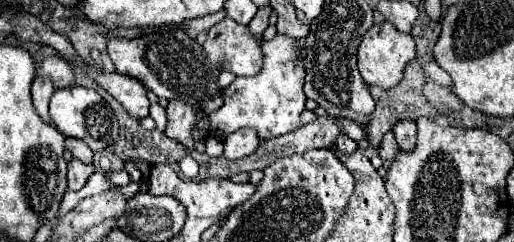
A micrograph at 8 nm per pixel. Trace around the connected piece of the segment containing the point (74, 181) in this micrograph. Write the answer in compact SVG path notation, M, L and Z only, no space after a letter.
M72 159L68 163L68 189L80 191L92 173L94 173L94 165L84 165L78 159Z

